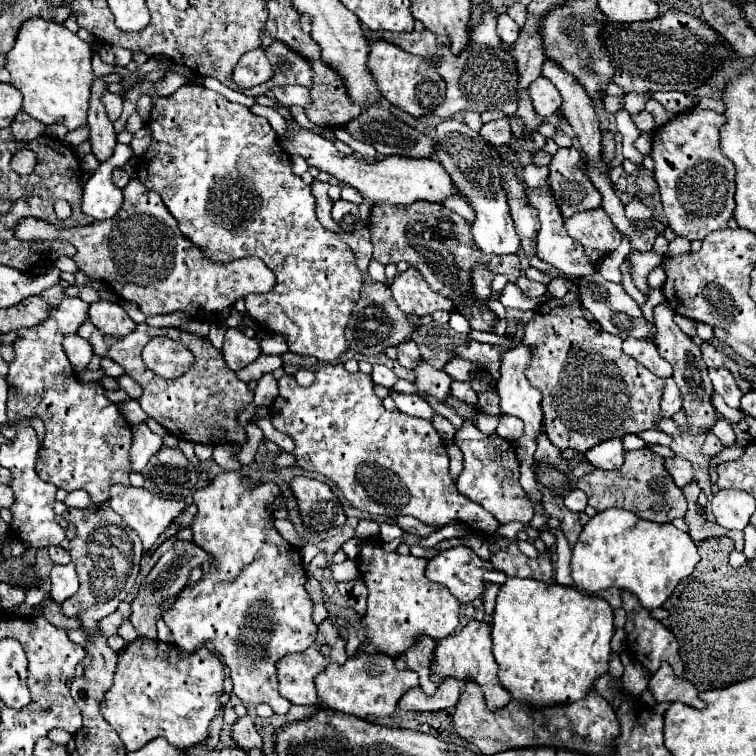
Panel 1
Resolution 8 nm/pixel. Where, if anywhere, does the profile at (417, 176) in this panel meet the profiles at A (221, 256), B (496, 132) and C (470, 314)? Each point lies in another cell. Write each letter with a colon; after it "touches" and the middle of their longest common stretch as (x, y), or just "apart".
A: touches (283, 148)
B: apart
C: touches (407, 204)

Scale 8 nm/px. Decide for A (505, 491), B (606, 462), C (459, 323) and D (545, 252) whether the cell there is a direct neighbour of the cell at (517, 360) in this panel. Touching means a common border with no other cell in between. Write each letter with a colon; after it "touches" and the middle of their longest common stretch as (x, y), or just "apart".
A: touches (519, 468)
B: apart
C: apart
D: apart

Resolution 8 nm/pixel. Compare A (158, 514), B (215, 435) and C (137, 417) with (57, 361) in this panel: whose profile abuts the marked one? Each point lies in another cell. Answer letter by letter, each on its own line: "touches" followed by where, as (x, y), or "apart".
A: touches (113, 484)
B: touches (80, 325)
C: touches (123, 416)

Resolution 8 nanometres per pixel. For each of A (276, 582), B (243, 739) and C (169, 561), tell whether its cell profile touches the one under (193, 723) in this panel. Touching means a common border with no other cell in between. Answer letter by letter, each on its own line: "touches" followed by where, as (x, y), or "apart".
A: touches (196, 649)
B: apart
C: touches (148, 638)

